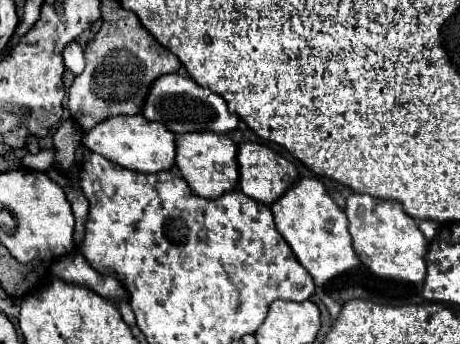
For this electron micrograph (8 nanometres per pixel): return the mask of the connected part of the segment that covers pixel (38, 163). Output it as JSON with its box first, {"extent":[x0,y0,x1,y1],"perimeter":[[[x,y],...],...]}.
{"extent":[20,151,54,171],"perimeter":[[[40,151],[36,155],[28,153],[20,159],[20,163],[28,169],[38,169],[38,171],[48,171],[52,167],[52,161],[54,161],[54,151]]]}

